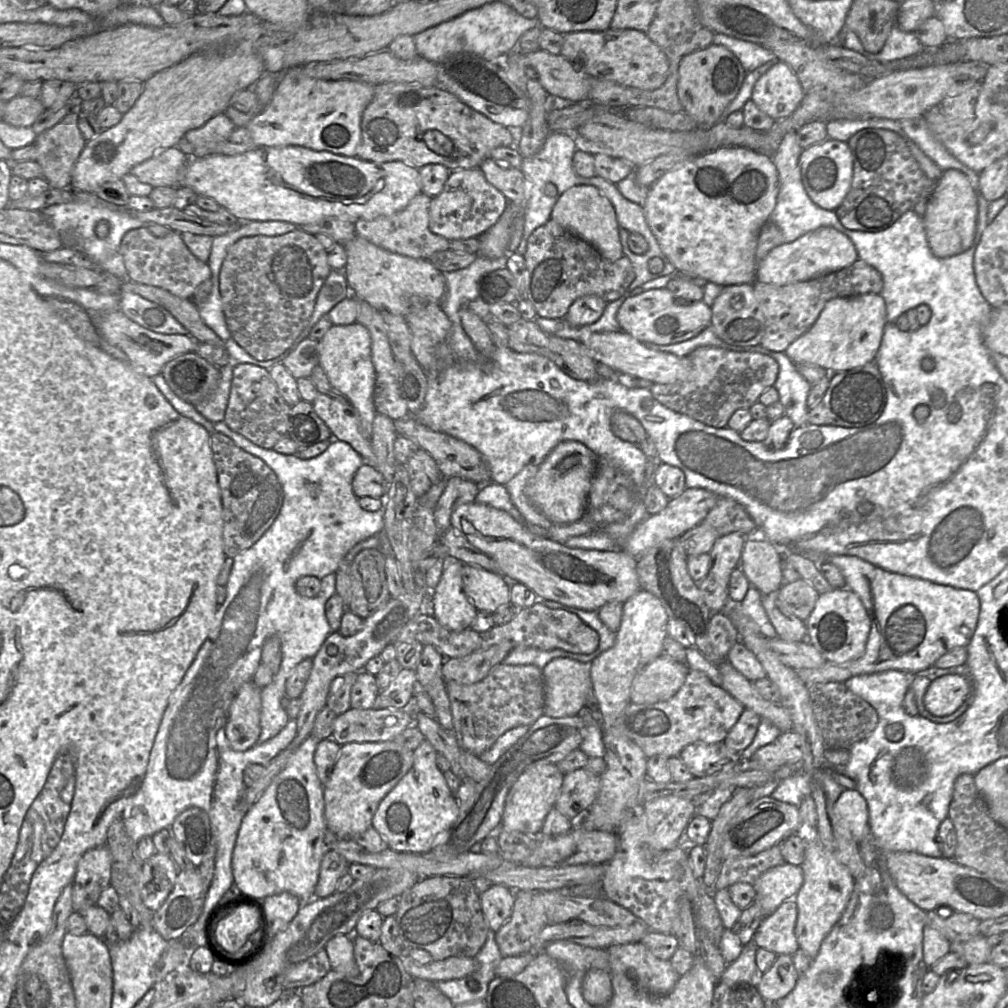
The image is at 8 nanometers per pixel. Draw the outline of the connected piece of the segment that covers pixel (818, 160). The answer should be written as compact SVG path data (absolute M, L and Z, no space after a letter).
M827 138L804 149L799 158L803 187L814 204L834 211L848 193L853 175L853 157L847 142Z

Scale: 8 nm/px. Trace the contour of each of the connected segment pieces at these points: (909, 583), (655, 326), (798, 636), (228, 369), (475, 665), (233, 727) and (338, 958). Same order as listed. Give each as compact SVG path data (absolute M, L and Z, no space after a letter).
M816 551L803 554L815 563L828 561L836 565L845 576L846 588L859 596L871 618L871 630L864 654L842 664L826 662L819 668L796 670L805 685L844 683L854 676L888 670L915 674L934 666L951 649L970 643L980 614L977 592L890 572L856 556L824 555Z
M665 288L650 289L627 298L617 312L620 330L644 344L668 345L695 337L711 323L711 307L702 300L678 305L675 297Z
M776 593L762 595L762 604L779 638L788 642L806 640L806 623L793 614L784 614L777 606Z
M232 362L221 367L220 380L216 389L205 399L195 403L196 410L210 422L224 422L233 378L233 367L236 364L239 363Z
M510 641L493 645L459 658L445 658L442 675L445 682L455 681L462 685L471 685L481 681L496 665L503 662L512 651Z
M252 681L246 682L229 709L226 735L233 750L243 752L257 743L261 732L261 708L261 689Z
M337 935L328 941L324 949L328 954L332 970L350 977L358 976L359 968L354 957L351 935Z

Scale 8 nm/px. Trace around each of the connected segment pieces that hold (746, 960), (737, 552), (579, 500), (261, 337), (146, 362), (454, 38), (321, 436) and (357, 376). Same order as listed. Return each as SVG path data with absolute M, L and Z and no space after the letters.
M754 941L744 945L739 957L727 964L720 982L724 982L727 985L752 984L759 976L756 965L757 949L758 947Z
M732 532L718 538L710 553L711 568L708 575L721 584L729 585L730 576L736 567L740 567L740 560L748 534Z
M562 441L540 464L538 472L525 487L524 494L553 523L570 524L579 521L585 512L597 463L597 456L581 442Z
M296 229L278 235L245 237L229 249L221 265L219 288L227 327L235 342L260 361L272 360L284 353L298 338L314 312L318 294L331 272L326 250L317 238Z
M121 310L94 318L94 325L107 343L124 351L128 362L136 370L150 378L160 374L164 365L176 356L195 352L198 343L188 334L162 334L144 328L130 320Z
M495 1L469 10L412 37L418 55L433 63L462 52L473 53L490 61L498 61L514 51L520 37L538 24L538 17L526 18L507 4Z
M300 400L290 410L288 437L291 438L298 446L299 450L308 448L309 446L328 440L332 433L324 421L316 414L311 403Z
M358 322L333 325L320 340L319 365L325 370L332 386L345 395L358 411L362 434L371 440L373 420L377 412L373 401L376 372L372 361L372 338L369 330Z

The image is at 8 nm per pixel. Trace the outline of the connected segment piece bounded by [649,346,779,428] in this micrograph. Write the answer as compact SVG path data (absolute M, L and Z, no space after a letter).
M702 346L693 350L687 356L687 359L691 363L691 373L686 380L671 384L653 383L649 390L658 402L668 409L685 414L715 428L726 427L731 415L736 410L749 409L755 404L760 395L774 385L779 371L776 360L768 355L756 352L737 352L717 347Z

